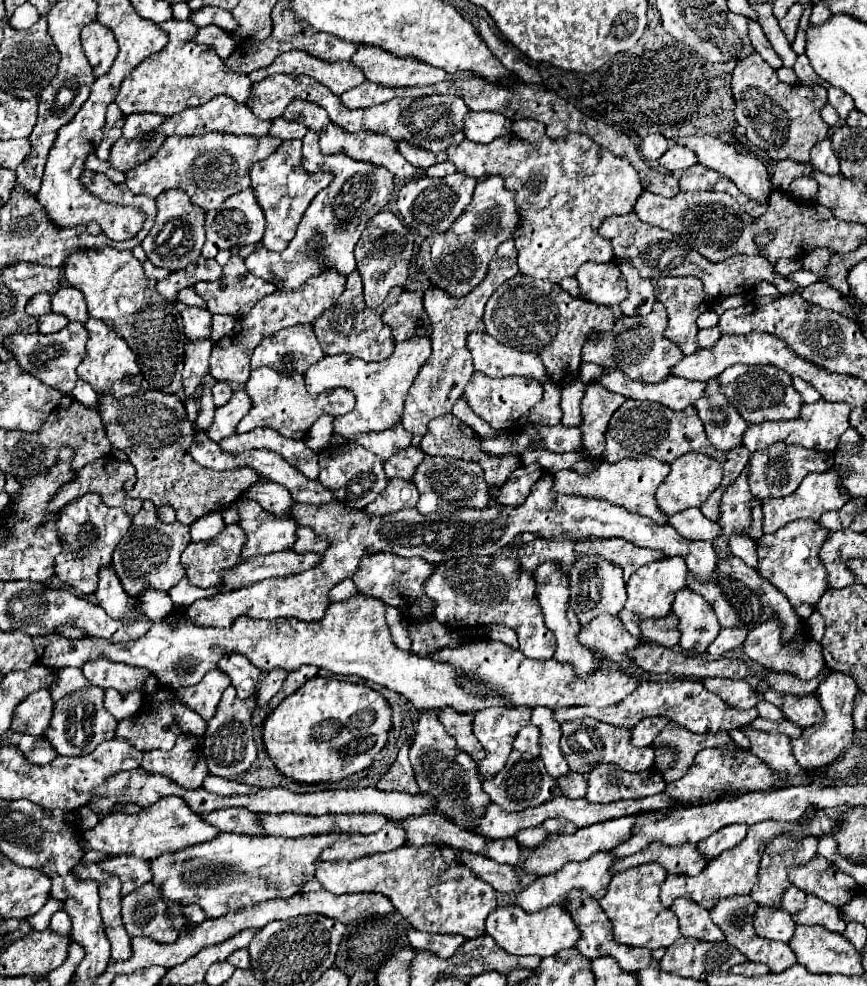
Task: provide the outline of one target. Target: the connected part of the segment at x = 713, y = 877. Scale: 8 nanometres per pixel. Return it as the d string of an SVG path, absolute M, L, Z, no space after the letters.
M817 810L817 814L813 816L811 824L807 828L801 828L797 822L757 822L753 826L749 826L749 832L745 836L745 840L741 844L737 844L737 848L723 852L721 856L713 858L705 870L697 876L687 876L687 874L669 874L665 878L665 882L661 884L661 904L665 908L669 908L673 904L675 898L689 898L693 902L697 902L699 906L711 910L721 898L731 898L731 896L745 896L749 892L749 888L753 886L753 880L757 876L757 868L759 868L759 860L761 860L761 852L765 848L765 844L781 834L781 832L793 832L793 836L805 836L805 832L821 836L821 834L831 834L833 828L833 818L829 818L823 810Z

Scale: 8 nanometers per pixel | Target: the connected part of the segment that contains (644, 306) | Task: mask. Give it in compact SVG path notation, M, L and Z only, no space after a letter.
M625 260L619 264L619 268L621 268L621 272L627 280L627 288L629 288L627 300L621 302L621 312L625 316L647 316L655 304L655 292L653 292L651 280L639 278L637 270Z

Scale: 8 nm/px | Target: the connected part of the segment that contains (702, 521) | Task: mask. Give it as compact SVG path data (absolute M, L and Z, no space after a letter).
M689 508L687 512L671 516L669 524L687 540L713 540L713 536L721 534L717 522L705 518L699 508Z

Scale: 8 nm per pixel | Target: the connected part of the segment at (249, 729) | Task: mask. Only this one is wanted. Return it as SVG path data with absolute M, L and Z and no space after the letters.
M229 686L223 692L221 704L217 706L215 716L207 722L207 732L203 740L203 754L209 766L209 772L221 778L233 778L245 772L253 760L255 760L255 740L253 740L253 724L251 724L251 712L253 712L253 700L241 700L235 694L235 688Z

